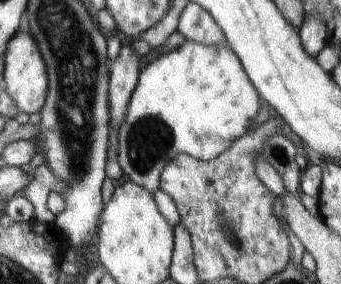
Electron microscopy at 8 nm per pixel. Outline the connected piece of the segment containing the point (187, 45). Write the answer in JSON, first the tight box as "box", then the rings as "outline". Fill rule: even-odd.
{"box":[116,39,260,194],"outline":[[[186,39],[178,48],[170,50],[170,52],[164,50],[156,60],[150,62],[148,66],[140,72],[138,84],[136,88],[134,88],[134,92],[132,92],[132,97],[130,98],[130,104],[128,104],[126,118],[122,120],[122,124],[120,124],[120,128],[118,128],[118,153],[116,154],[118,164],[122,168],[122,171],[124,171],[124,174],[130,176],[131,182],[138,184],[141,188],[146,188],[148,192],[154,194],[159,190],[160,176],[162,175],[164,166],[166,166],[168,162],[172,162],[172,160],[174,160],[176,156],[180,156],[180,154],[186,154],[202,161],[214,160],[216,156],[220,156],[222,152],[226,152],[226,150],[232,146],[234,140],[238,140],[238,138],[250,132],[249,127],[252,126],[252,122],[256,120],[260,109],[259,93],[250,83],[248,76],[244,73],[242,64],[240,64],[240,60],[238,60],[236,54],[230,50],[230,48],[226,48],[226,46],[204,46],[204,44],[194,43]]]}

